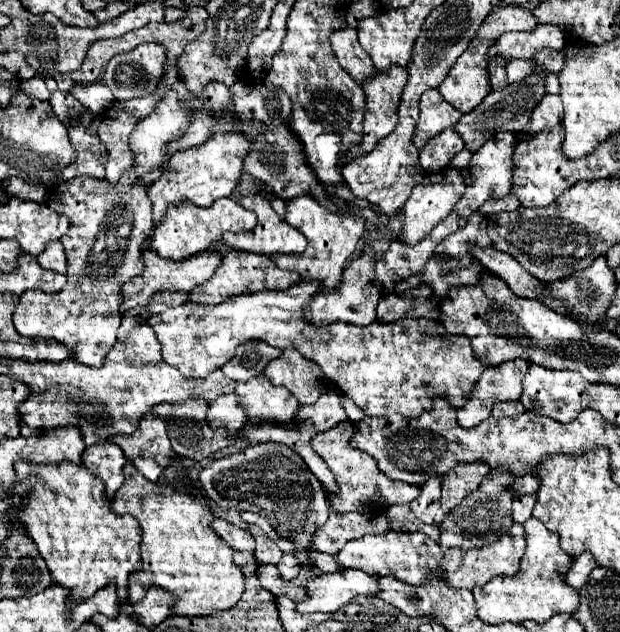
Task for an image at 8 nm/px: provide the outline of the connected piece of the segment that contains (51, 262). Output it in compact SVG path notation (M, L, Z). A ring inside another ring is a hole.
M49 242L49 246L45 246L45 250L37 256L37 262L47 268L47 270L53 270L53 272L59 272L59 274L65 274L67 272L67 262L65 262L65 252L63 252L63 246L61 242Z

